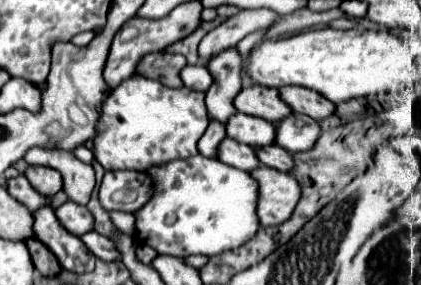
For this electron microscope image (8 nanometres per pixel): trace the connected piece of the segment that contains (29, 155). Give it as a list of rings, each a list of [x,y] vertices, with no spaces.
[[[29,149],[23,157],[29,165],[45,165],[45,167],[51,167],[51,169],[57,169],[63,177],[63,191],[67,193],[67,197],[79,205],[87,205],[89,197],[91,197],[91,191],[95,187],[95,171],[91,165],[79,161],[73,153],[63,153],[61,149]]]

